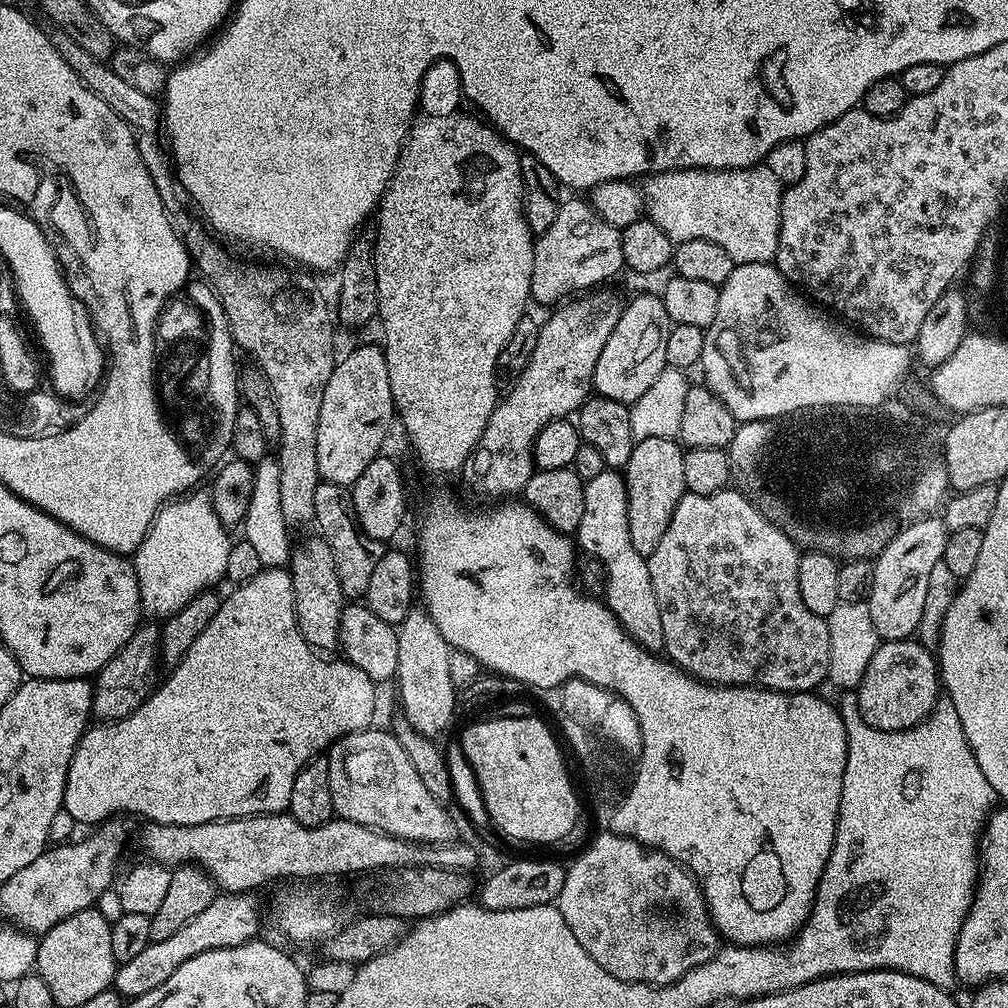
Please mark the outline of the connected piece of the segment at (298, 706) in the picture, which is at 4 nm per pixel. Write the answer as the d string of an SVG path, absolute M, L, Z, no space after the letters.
M265 567L253 580L233 587L231 591L229 596L225 595L221 599L218 614L210 618L210 626L206 626L206 630L202 630L202 634L194 638L194 646L190 646L180 663L169 671L172 673L164 685L161 683L148 699L142 702L142 706L134 710L134 714L115 722L97 723L97 728L89 727L81 736L74 750L74 758L70 762L70 770L66 774L63 807L63 811L68 812L77 825L99 825L115 817L112 816L115 812L137 812L138 815L145 816L145 821L178 826L194 826L209 824L215 820L236 820L240 816L264 816L268 812L284 812L290 802L290 790L294 790L294 778L298 778L298 770L302 770L302 766L306 766L315 756L327 753L328 749L346 734L362 732L373 723L377 681L343 658L323 660L320 657L323 655L317 649L311 648L306 638L302 638L294 610L292 574L287 567Z

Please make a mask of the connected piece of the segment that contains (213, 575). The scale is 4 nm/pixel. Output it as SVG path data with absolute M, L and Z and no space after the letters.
M200 491L165 503L148 527L146 538L136 547L134 563L140 606L145 617L172 616L185 608L198 593L215 587L215 583L224 577L232 538L216 514L211 497Z

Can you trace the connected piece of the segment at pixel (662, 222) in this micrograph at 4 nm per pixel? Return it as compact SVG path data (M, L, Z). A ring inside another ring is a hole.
M766 166L754 168L679 168L673 172L658 172L643 181L644 207L647 219L653 220L675 242L690 242L702 238L715 242L730 254L733 265L775 261L780 245L780 207L782 185Z

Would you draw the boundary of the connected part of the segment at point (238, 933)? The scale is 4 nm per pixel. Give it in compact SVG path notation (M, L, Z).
M229 892L217 895L216 900L210 902L210 906L206 906L206 910L202 910L202 914L198 914L190 922L186 922L186 926L182 926L182 930L177 930L170 938L162 938L162 942L152 942L150 946L146 946L146 950L141 950L131 962L119 965L114 981L116 991L124 998L150 994L150 990L154 990L154 986L162 986L162 982L166 982L166 978L170 978L170 974L174 974L174 970L178 970L178 966L182 966L182 962L190 962L190 958L198 958L198 954L202 954L206 950L242 946L246 942L257 939L261 932L260 904L255 900L256 898L250 892Z

